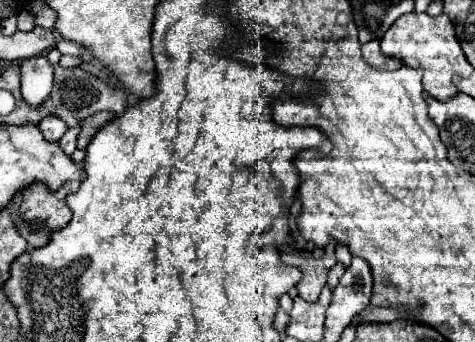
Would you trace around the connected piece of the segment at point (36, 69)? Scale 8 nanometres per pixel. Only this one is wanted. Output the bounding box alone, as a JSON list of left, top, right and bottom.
[21,55,53,107]

